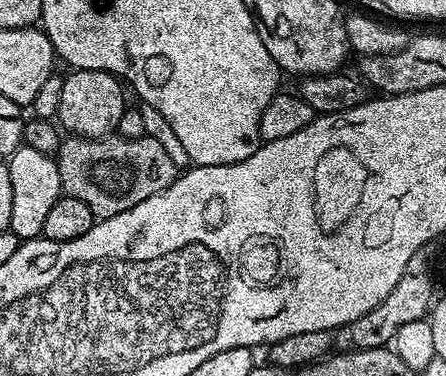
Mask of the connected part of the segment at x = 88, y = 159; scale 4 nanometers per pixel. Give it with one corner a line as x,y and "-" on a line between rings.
117,135
109,137
67,136
56,154
60,183
65,196
80,199
88,206
95,219
120,215
136,203
144,203
148,195
164,191
179,176
180,169
173,165
168,151
145,136
140,139
124,139

